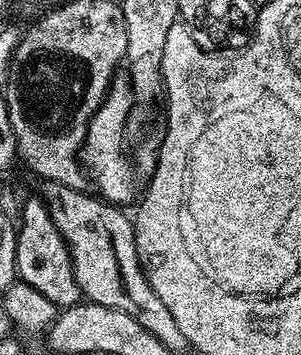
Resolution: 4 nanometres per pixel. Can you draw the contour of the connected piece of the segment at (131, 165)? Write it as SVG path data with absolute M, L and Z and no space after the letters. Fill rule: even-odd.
M124 77L113 79L112 86L108 88L108 96L94 113L84 138L84 146L82 148L83 166L90 176L91 186L93 188L97 187L95 190L98 192L99 198L106 203L125 205L124 203L130 202L132 198L135 200L142 191L140 171L145 171L145 176L148 177L151 177L156 172L156 152L160 149L161 140L159 134L145 134L139 140L141 143L137 145L132 159L128 156L130 136L126 131L126 117L129 116L133 106L134 96L131 82Z

